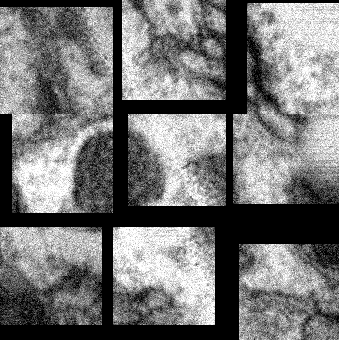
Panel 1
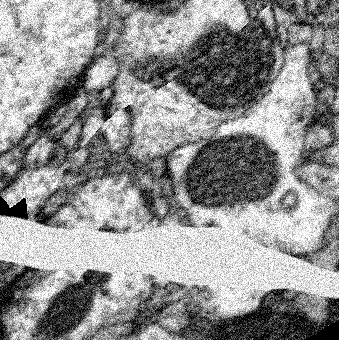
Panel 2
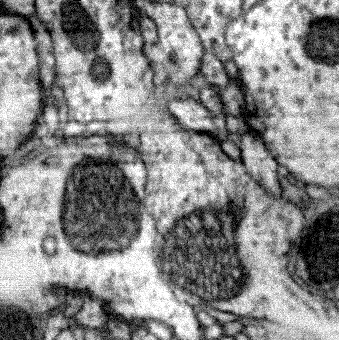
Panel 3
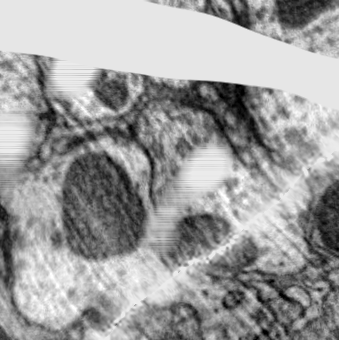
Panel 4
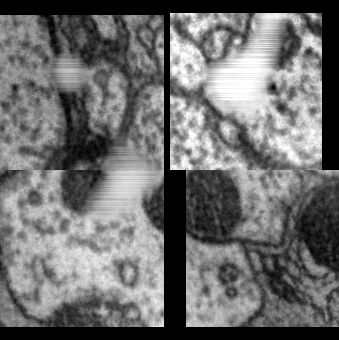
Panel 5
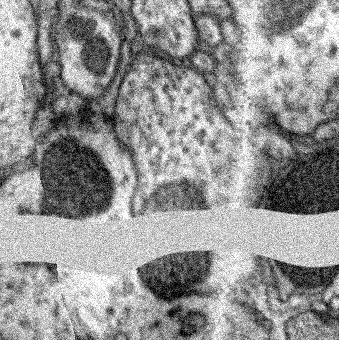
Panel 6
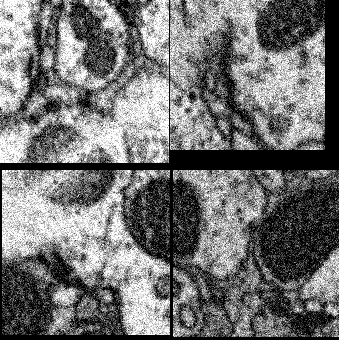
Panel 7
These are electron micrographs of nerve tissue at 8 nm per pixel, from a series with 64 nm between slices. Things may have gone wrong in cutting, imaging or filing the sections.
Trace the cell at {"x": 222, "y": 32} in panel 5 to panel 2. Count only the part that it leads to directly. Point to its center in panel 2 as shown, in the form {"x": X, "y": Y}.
{"x": 42, "y": 150}

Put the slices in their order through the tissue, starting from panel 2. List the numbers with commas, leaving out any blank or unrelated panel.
2, 3, 1, 4, 7, 6, 5

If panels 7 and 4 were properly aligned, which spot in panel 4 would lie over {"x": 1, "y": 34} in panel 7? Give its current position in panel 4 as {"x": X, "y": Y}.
{"x": 11, "y": 95}

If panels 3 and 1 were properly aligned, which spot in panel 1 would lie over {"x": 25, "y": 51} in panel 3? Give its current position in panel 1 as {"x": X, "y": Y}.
{"x": 20, "y": 49}

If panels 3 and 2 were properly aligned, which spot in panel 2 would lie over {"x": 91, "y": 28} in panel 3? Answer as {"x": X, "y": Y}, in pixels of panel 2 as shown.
{"x": 63, "y": 298}

